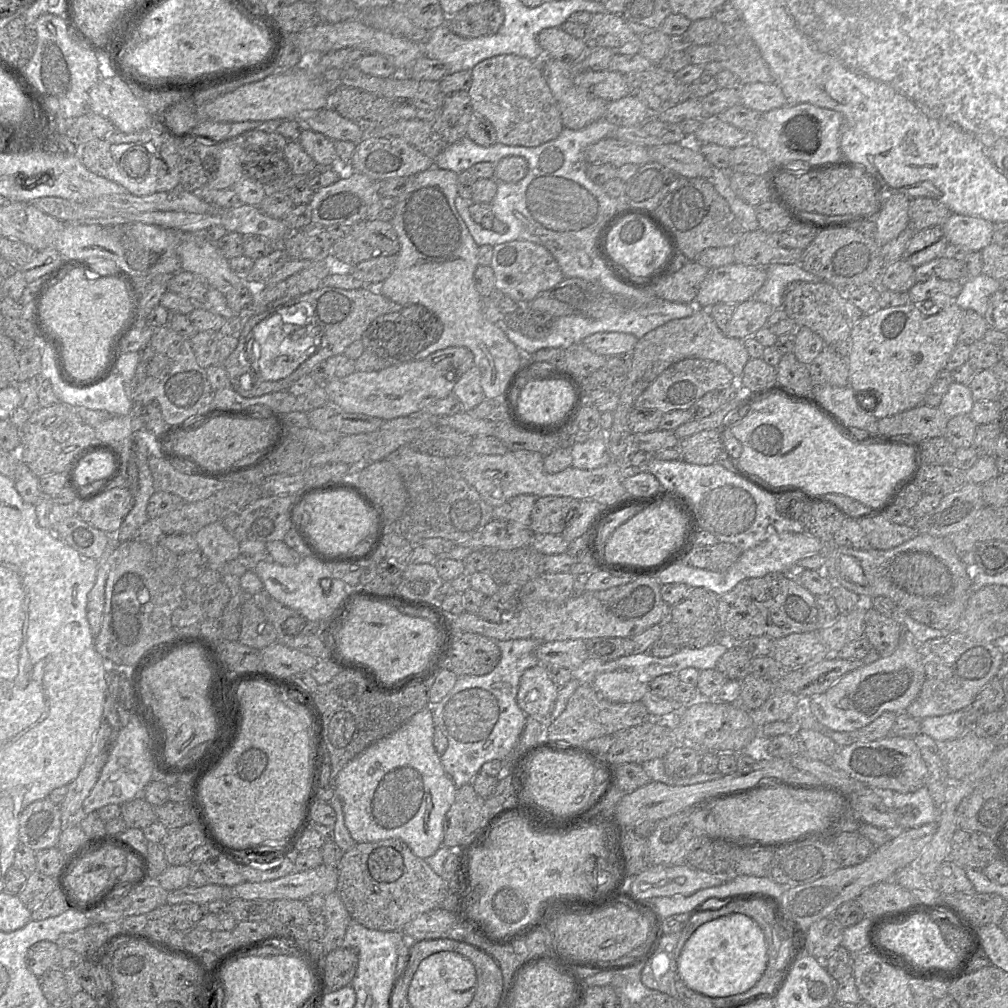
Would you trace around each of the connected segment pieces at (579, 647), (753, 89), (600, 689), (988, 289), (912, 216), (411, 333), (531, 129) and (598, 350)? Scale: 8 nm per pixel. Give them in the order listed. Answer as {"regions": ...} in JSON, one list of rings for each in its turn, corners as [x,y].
{"regions":[[[[585,640],[543,642],[536,648],[539,664],[562,666],[571,671],[578,668],[588,657]]],[[[739,83],[739,92],[740,104],[760,113],[789,104],[783,91],[775,83]]],[[[614,670],[597,675],[592,683],[595,691],[613,703],[640,701],[648,691],[648,683],[633,670]]],[[[981,273],[972,279],[962,281],[962,289],[954,302],[963,311],[973,310],[983,316],[989,297],[999,289],[1000,281]]],[[[910,199],[909,208],[909,227],[913,231],[920,231],[941,224],[952,214],[951,210],[944,204],[928,199]]],[[[400,306],[376,318],[363,333],[360,341],[364,351],[372,353],[386,363],[402,363],[413,360],[416,354],[435,343],[442,330],[441,322],[424,307]]],[[[499,55],[478,63],[471,74],[468,93],[473,112],[491,122],[498,142],[536,147],[555,139],[563,130],[557,102],[542,74],[540,62],[516,55]]],[[[600,332],[586,337],[582,344],[596,354],[610,357],[617,354],[631,354],[638,340],[628,333]]]]}

